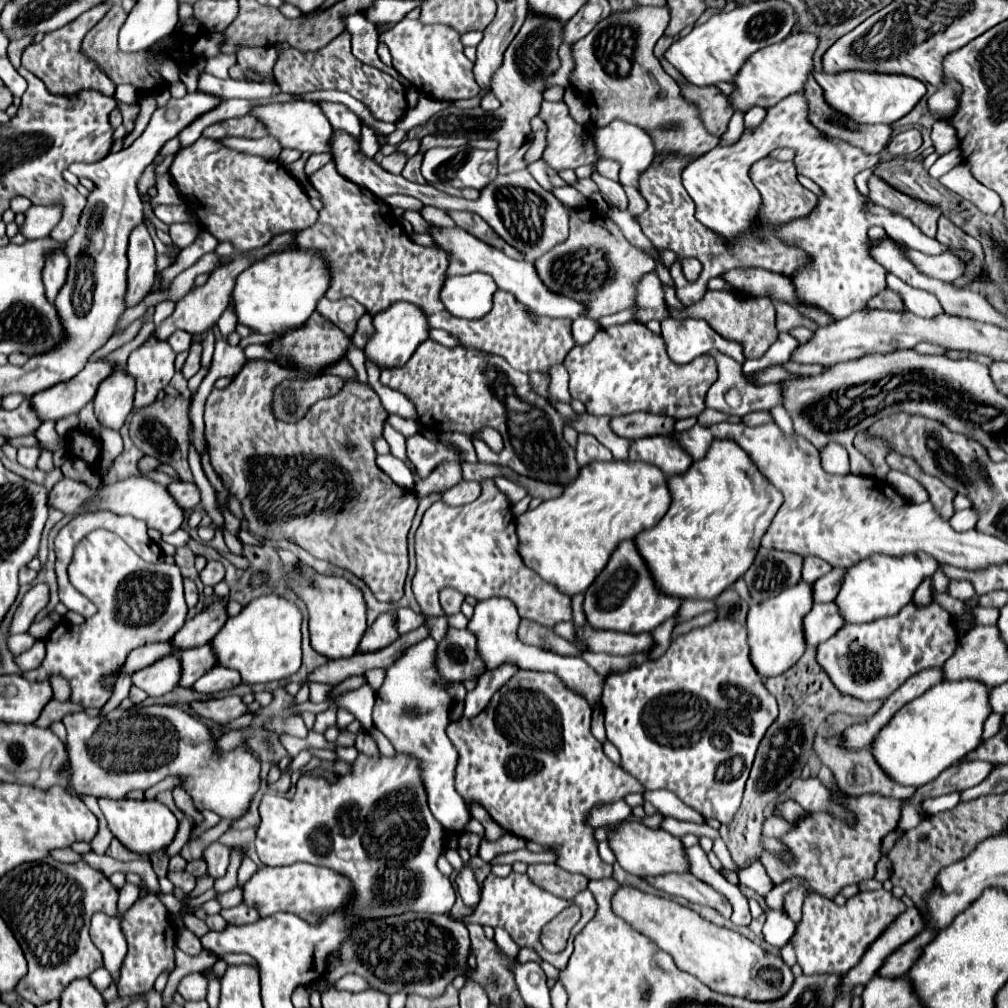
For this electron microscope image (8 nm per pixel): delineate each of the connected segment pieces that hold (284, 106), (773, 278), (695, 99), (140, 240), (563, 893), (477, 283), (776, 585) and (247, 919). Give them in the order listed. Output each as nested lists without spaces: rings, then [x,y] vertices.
[[[270,102],[262,106],[254,106],[250,110],[250,116],[256,116],[270,136],[274,136],[282,148],[296,148],[300,152],[328,152],[328,140],[332,134],[332,126],[320,106],[314,102]]]
[[[742,266],[734,268],[724,274],[724,278],[746,292],[754,292],[758,296],[776,296],[778,300],[788,300],[790,304],[800,302],[794,294],[794,286],[790,280],[786,280],[782,274],[778,276],[776,272],[756,268],[756,266]]]
[[[678,80],[678,86],[680,86],[680,96],[686,102],[696,104],[698,116],[700,116],[704,128],[708,128],[708,132],[712,132],[712,136],[720,136],[726,130],[728,120],[732,116],[732,110],[728,108],[728,100],[720,92],[720,88],[716,88],[716,86],[698,88],[684,80]]]
[[[144,222],[138,224],[130,234],[128,264],[126,306],[136,306],[150,292],[156,274],[156,250]]]
[[[530,864],[528,876],[534,880],[534,884],[564,900],[572,900],[588,884],[584,876],[572,876],[556,864]]]
[[[476,272],[448,278],[444,282],[444,288],[440,290],[440,300],[450,310],[450,314],[476,320],[490,312],[494,292],[494,280],[488,274]]]
[[[758,548],[756,558],[744,578],[748,580],[752,602],[762,602],[800,582],[802,558],[792,552]]]
[[[240,904],[240,906],[230,908],[230,910],[222,910],[220,914],[226,918],[228,924],[252,924],[252,922],[260,920],[260,914],[246,904]]]

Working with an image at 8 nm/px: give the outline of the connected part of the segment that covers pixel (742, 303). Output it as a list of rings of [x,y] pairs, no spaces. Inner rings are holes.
[[[706,292],[706,296],[688,306],[684,312],[678,312],[674,308],[670,308],[670,314],[674,318],[702,318],[706,320],[712,330],[716,330],[720,336],[724,336],[726,340],[738,342],[744,350],[746,358],[760,358],[764,356],[764,352],[770,348],[770,344],[776,342],[778,338],[778,330],[776,330],[776,312],[770,300],[750,300],[744,298],[740,294],[730,294],[730,292]]]

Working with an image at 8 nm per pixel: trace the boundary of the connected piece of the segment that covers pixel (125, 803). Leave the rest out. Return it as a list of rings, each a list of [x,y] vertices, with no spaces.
[[[100,798],[98,800],[102,814],[108,820],[110,832],[132,852],[136,854],[152,854],[162,848],[166,848],[178,832],[178,820],[176,816],[160,802],[156,800],[108,800]]]

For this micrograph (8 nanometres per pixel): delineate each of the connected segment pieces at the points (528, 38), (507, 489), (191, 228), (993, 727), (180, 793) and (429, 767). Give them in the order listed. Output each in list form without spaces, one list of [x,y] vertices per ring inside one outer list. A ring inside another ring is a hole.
[[[528,16],[512,44],[508,46],[504,54],[504,62],[498,68],[494,76],[494,92],[496,98],[502,102],[502,106],[494,112],[484,112],[480,108],[472,110],[460,110],[456,106],[450,106],[448,110],[442,110],[434,114],[426,124],[416,126],[408,132],[408,138],[422,138],[426,134],[434,136],[464,136],[468,140],[474,138],[494,138],[498,140],[498,172],[508,174],[526,168],[524,152],[528,150],[532,142],[532,130],[530,130],[530,118],[538,114],[540,102],[542,102],[542,90],[544,80],[560,66],[558,60],[558,46],[560,42],[560,28],[562,24],[556,20],[546,18],[534,18]]]
[[[496,478],[496,486],[508,496],[508,500],[514,504],[514,502],[518,502],[518,500],[522,500],[524,496],[526,496],[526,490],[524,488],[520,488],[518,484],[514,484],[514,482],[508,482],[506,478]]]
[[[184,222],[184,224],[172,224],[170,226],[170,238],[172,238],[172,242],[174,242],[174,246],[178,246],[178,248],[186,248],[188,244],[192,244],[194,240],[196,240],[196,234],[198,234],[198,226],[196,224],[188,224],[188,222]]]
[[[990,714],[990,716],[988,716],[988,720],[984,722],[982,742],[984,742],[984,740],[990,740],[990,738],[994,736],[994,732],[998,732],[998,730],[1000,730],[1000,720],[1002,720],[1002,716],[1000,716],[1000,714]]]
[[[174,788],[174,802],[176,802],[176,806],[182,810],[182,812],[186,812],[186,814],[190,814],[196,822],[200,822],[202,820],[202,814],[194,808],[194,804],[192,804],[192,800],[190,800],[190,796],[182,790],[182,788]]]
[[[432,636],[424,638],[420,644],[414,644],[412,648],[408,648],[408,652],[402,652],[402,656],[396,658],[394,664],[384,670],[386,678],[376,694],[372,720],[374,726],[394,744],[398,752],[412,754],[420,760],[422,780],[430,802],[428,806],[436,816],[436,820],[448,832],[462,832],[472,816],[468,812],[468,806],[464,804],[464,798],[456,792],[454,786],[458,752],[456,748],[452,748],[452,742],[446,736],[452,698],[438,684],[442,682],[442,678],[434,668],[434,660],[436,660],[436,642]],[[404,708],[418,708],[420,716],[416,718],[404,716]]]

